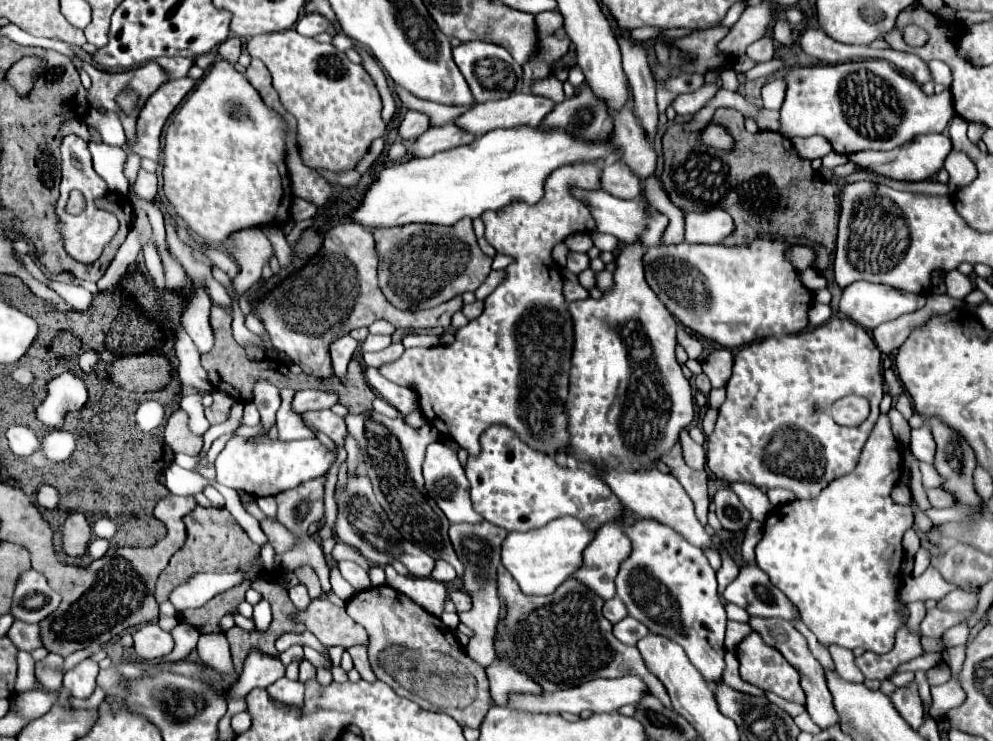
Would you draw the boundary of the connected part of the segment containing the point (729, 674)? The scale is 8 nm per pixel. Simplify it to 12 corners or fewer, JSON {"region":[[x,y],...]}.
{"region":[[726,651],[723,682],[739,692],[761,696],[763,690],[739,676],[735,652]]}

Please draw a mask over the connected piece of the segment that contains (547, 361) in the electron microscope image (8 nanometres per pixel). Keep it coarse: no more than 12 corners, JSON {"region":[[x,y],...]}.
{"region":[[563,166],[487,210],[515,258],[453,344],[379,368],[469,454],[491,424],[567,450],[573,330],[551,248],[595,230]]}

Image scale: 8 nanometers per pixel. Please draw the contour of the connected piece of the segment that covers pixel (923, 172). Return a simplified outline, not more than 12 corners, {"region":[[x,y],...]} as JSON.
{"region":[[925,134],[889,152],[849,158],[887,178],[919,182],[951,150],[945,134]]}

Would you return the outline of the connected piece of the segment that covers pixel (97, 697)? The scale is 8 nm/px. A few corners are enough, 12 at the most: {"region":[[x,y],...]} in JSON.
{"region":[[99,686],[84,700],[71,697],[76,709],[97,708],[104,699]]}

